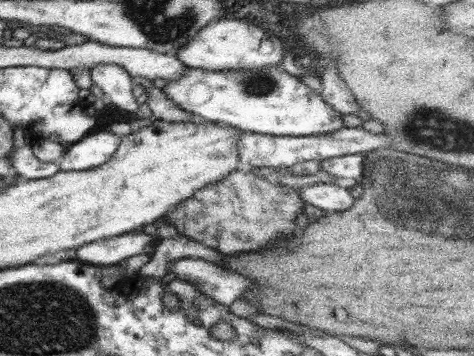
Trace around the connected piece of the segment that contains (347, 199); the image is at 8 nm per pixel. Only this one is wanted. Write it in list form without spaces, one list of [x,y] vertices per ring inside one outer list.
[[[318,183],[300,187],[298,191],[304,202],[324,210],[325,213],[348,210],[355,201],[349,186]]]

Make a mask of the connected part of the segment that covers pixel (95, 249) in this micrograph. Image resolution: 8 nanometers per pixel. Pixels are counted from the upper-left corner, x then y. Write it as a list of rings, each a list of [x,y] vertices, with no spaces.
[[[142,230],[112,236],[76,248],[76,260],[91,265],[104,266],[108,271],[112,267],[136,256],[147,246],[154,244],[155,239]]]

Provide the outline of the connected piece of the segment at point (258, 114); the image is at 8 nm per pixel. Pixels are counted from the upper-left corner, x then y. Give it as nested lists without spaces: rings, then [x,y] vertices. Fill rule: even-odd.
[[[266,66],[262,70],[202,70],[186,67],[178,81],[168,81],[163,92],[178,107],[199,119],[221,123],[242,130],[270,136],[320,136],[332,134],[344,127],[343,114],[322,100],[321,94],[310,90],[298,77],[292,76],[281,66]]]

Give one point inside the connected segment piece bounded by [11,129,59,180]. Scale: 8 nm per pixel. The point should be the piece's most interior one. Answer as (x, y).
(23, 161)

